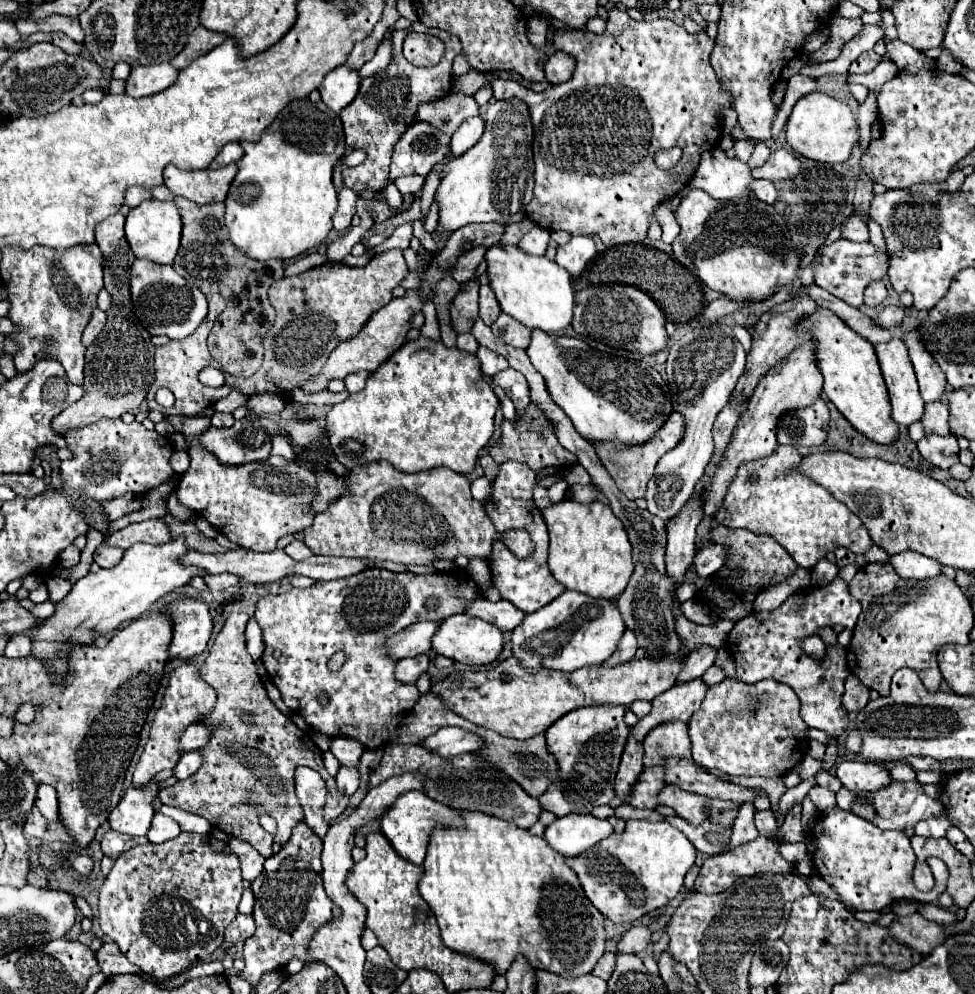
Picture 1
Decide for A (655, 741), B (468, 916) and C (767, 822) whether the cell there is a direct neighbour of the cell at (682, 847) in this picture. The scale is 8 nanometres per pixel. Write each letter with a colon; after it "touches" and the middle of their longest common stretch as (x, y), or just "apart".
A: apart
B: touches (583, 889)
C: apart

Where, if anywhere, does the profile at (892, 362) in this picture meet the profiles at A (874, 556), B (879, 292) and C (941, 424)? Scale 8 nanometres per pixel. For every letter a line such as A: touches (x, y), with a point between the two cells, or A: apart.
A: apart
B: apart
C: touches (923, 412)

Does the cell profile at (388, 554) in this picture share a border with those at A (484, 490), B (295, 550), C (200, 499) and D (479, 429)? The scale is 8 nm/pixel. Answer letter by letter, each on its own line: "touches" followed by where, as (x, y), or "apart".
A: touches (473, 496)
B: touches (308, 547)
C: touches (311, 524)
D: touches (412, 472)

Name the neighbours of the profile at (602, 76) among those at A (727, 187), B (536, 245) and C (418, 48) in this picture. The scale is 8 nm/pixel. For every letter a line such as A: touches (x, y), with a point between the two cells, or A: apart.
A: touches (699, 162)
B: touches (543, 227)
C: apart

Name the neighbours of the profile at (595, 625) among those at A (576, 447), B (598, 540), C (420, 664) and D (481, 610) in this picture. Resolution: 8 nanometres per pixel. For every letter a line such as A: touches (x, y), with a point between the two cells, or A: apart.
A: touches (620, 614)
B: touches (589, 594)
C: apart
D: touches (519, 623)

